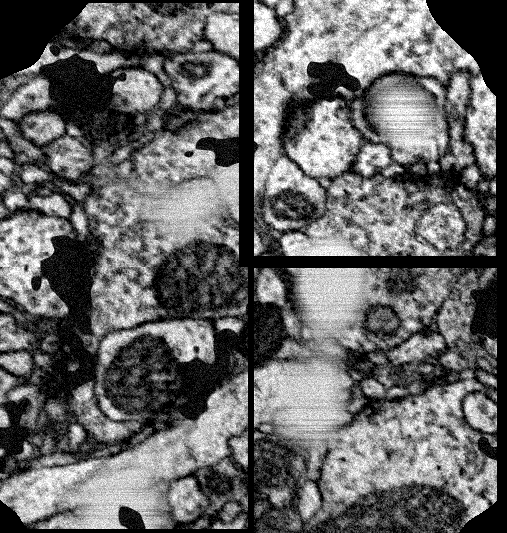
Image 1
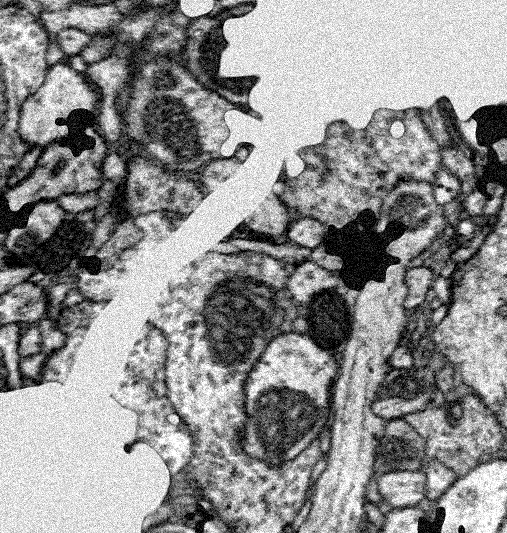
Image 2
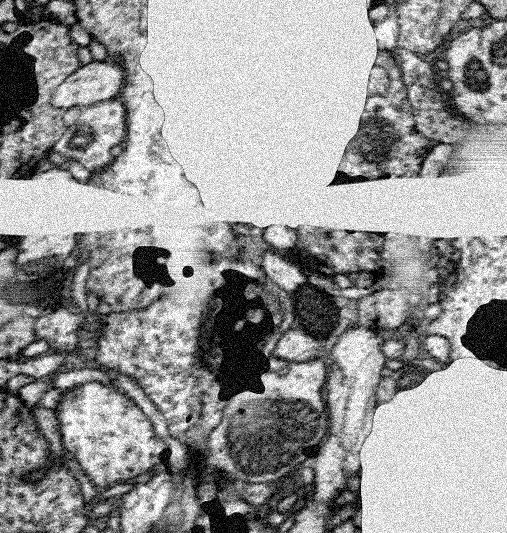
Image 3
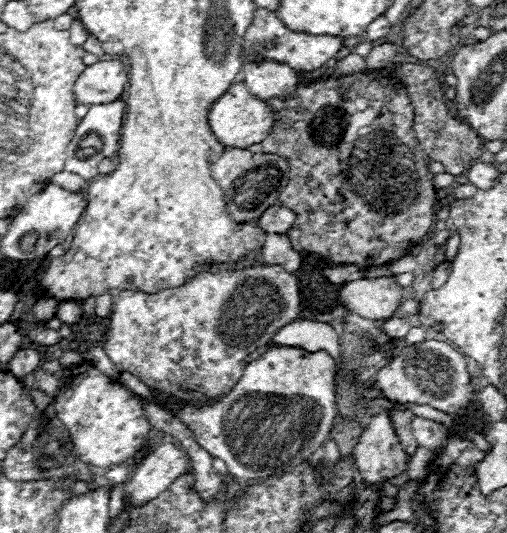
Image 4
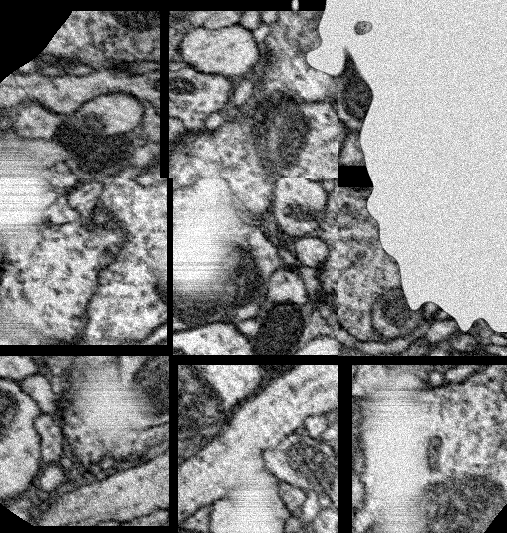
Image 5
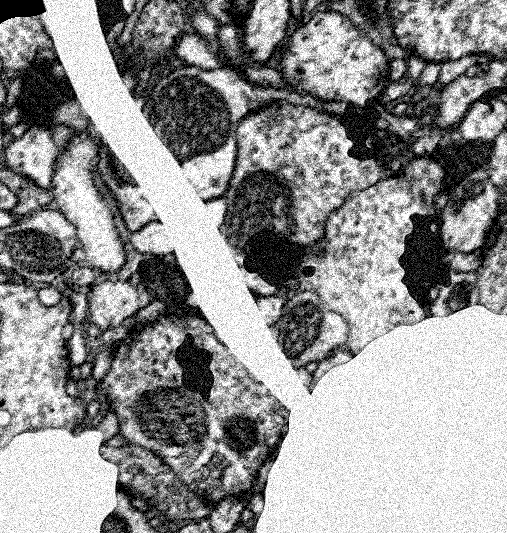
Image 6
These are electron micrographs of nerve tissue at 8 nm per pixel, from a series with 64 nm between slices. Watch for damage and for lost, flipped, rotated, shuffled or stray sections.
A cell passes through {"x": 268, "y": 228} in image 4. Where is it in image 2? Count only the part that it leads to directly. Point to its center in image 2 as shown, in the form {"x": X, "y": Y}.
{"x": 308, "y": 233}

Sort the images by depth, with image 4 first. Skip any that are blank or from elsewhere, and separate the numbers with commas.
4, 6, 3, 1, 5, 2

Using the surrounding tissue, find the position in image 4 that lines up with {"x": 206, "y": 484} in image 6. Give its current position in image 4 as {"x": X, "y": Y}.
{"x": 386, "y": 90}

